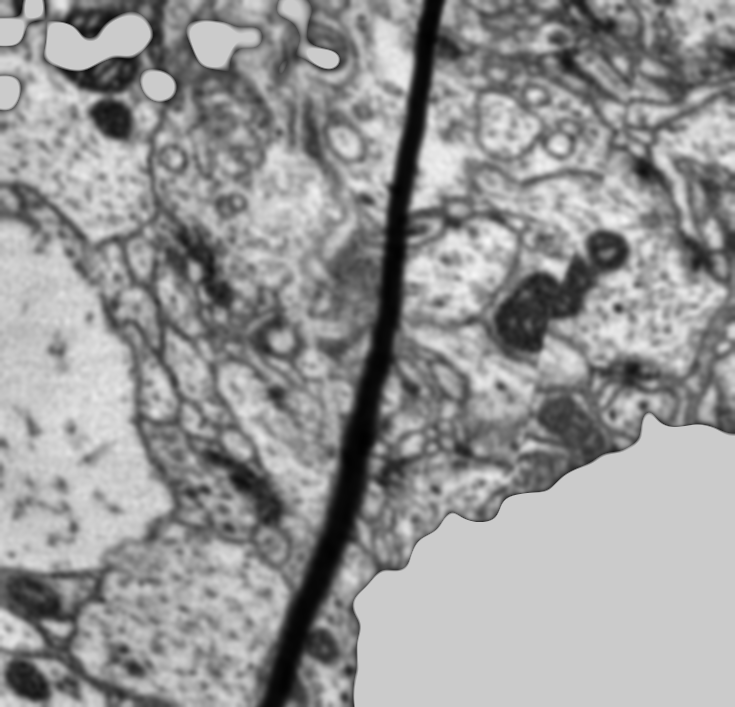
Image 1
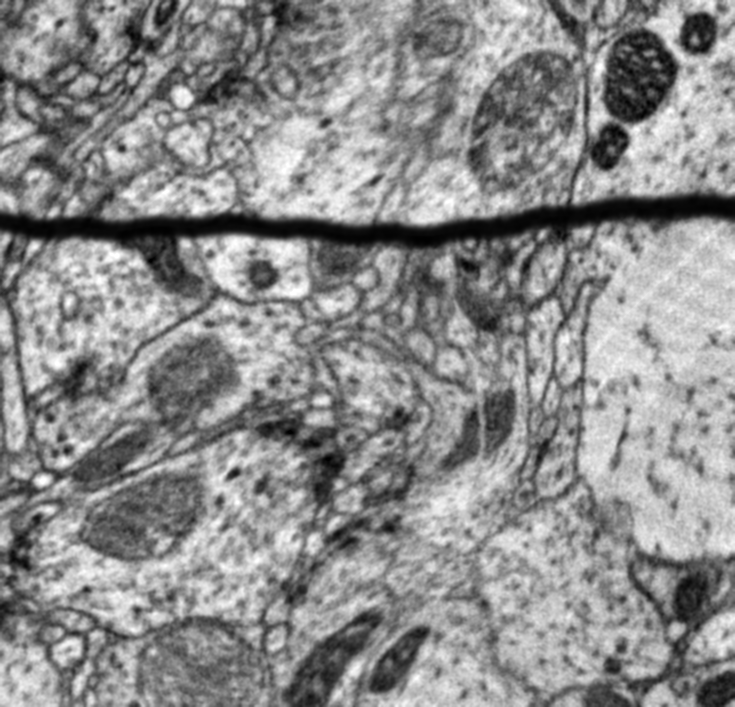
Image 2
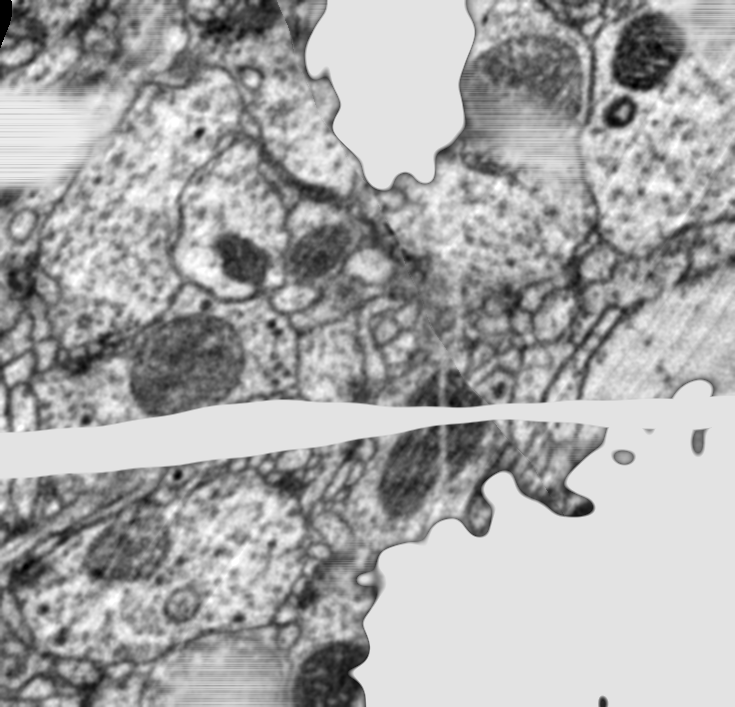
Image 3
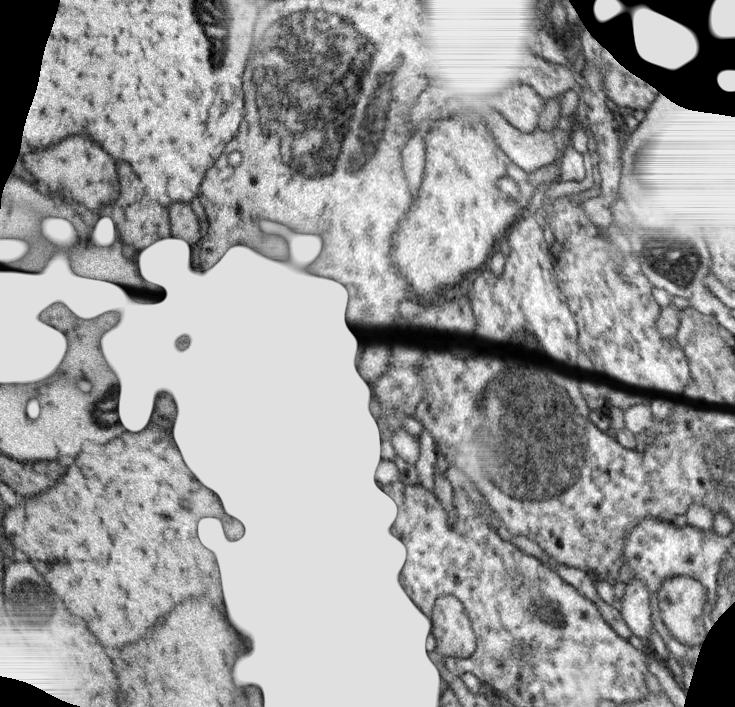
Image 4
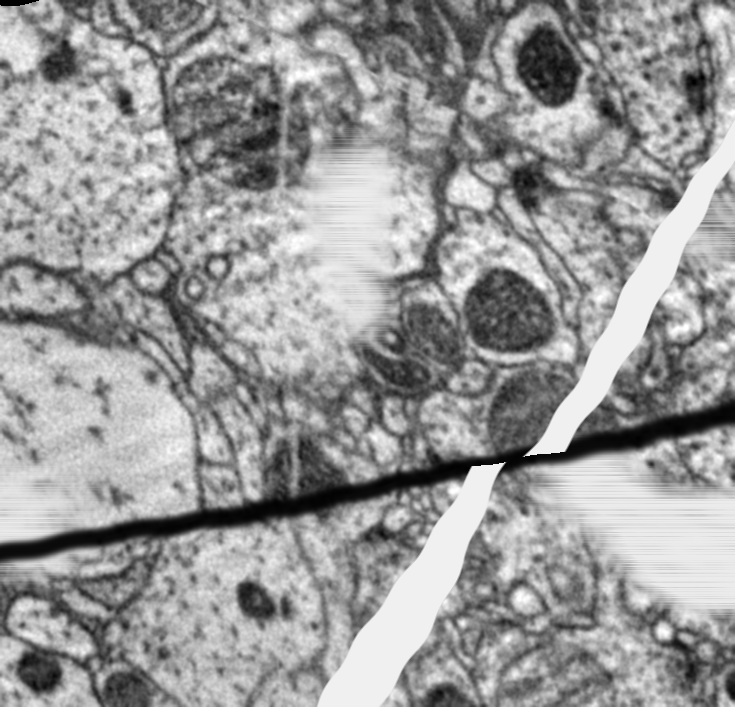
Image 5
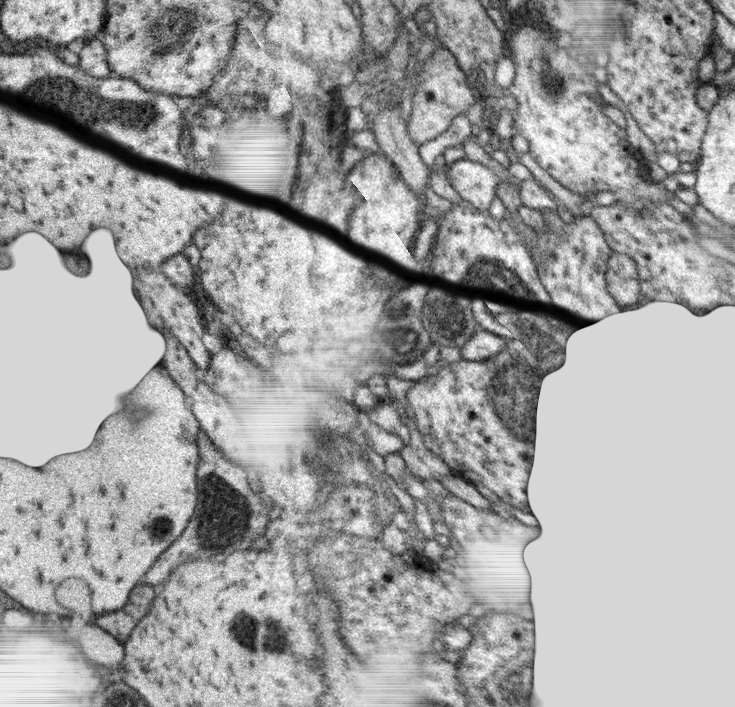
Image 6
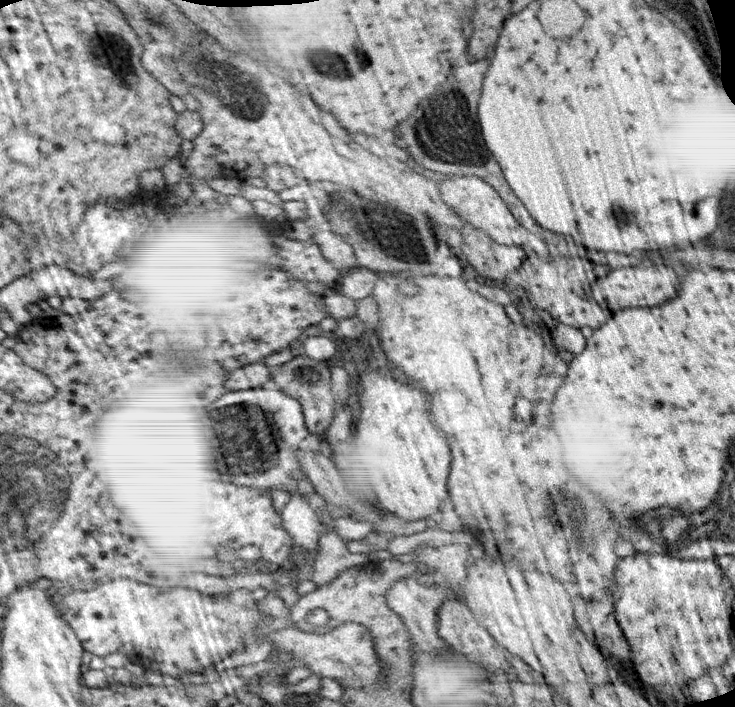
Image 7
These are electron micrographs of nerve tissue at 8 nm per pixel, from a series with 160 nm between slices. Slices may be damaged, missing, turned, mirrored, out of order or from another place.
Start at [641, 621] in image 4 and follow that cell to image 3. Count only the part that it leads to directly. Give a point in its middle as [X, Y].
[22, 406]

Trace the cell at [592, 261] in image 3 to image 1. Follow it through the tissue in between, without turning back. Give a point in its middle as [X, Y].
[140, 257]

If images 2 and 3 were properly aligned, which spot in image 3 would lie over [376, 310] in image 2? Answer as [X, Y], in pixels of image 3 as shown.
[358, 292]

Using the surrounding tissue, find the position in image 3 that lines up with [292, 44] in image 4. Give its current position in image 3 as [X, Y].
[544, 76]

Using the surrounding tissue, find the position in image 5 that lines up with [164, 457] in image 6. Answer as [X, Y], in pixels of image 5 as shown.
[165, 484]

